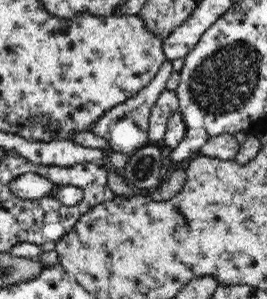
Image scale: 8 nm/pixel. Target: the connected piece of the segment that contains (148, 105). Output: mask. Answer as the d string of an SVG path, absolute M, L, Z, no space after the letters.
M165 61L153 81L149 82L141 91L138 91L127 101L115 105L113 109L109 109L107 113L101 115L95 123L92 123L90 131L99 137L103 137L109 143L112 151L120 151L129 157L136 149L141 146L150 144L148 138L148 119L153 105L161 96L161 92L165 91L165 83L167 83L173 72L173 61Z

